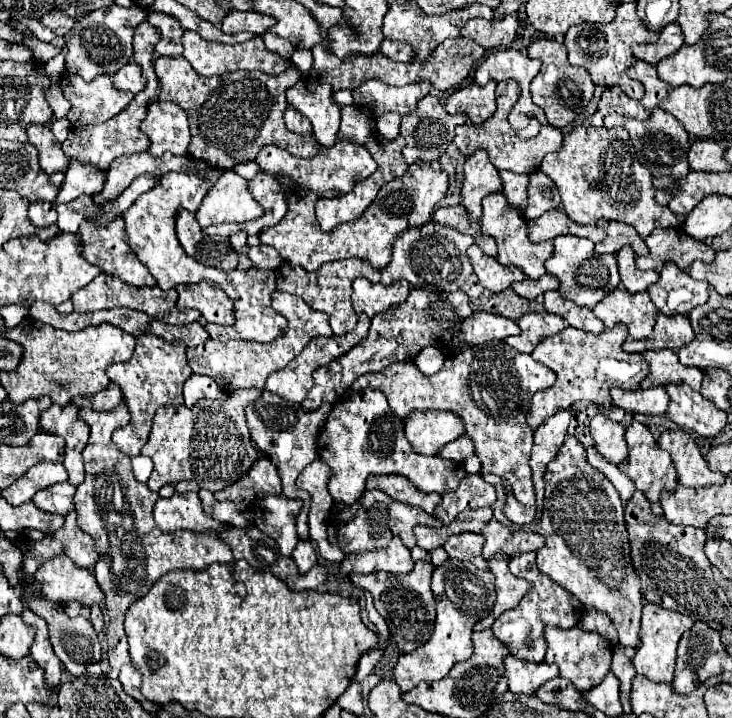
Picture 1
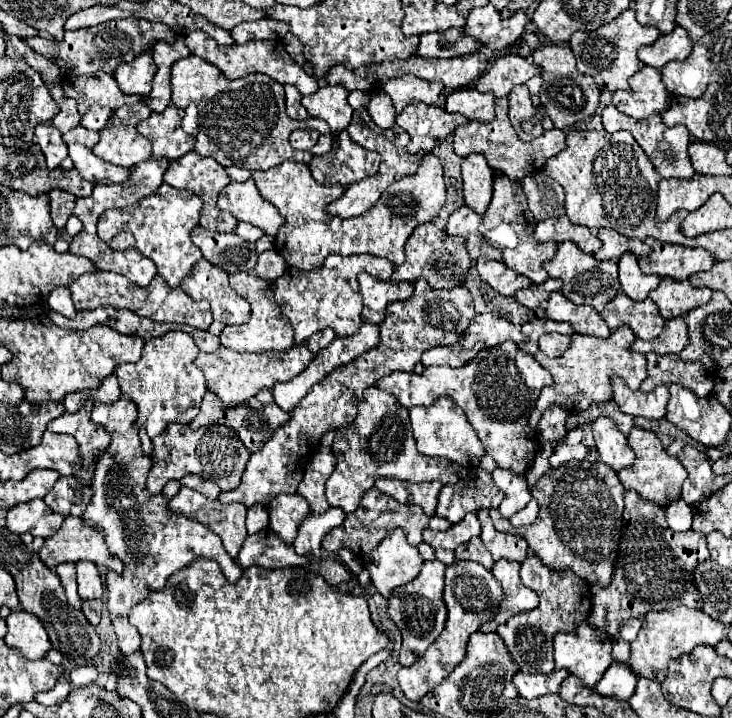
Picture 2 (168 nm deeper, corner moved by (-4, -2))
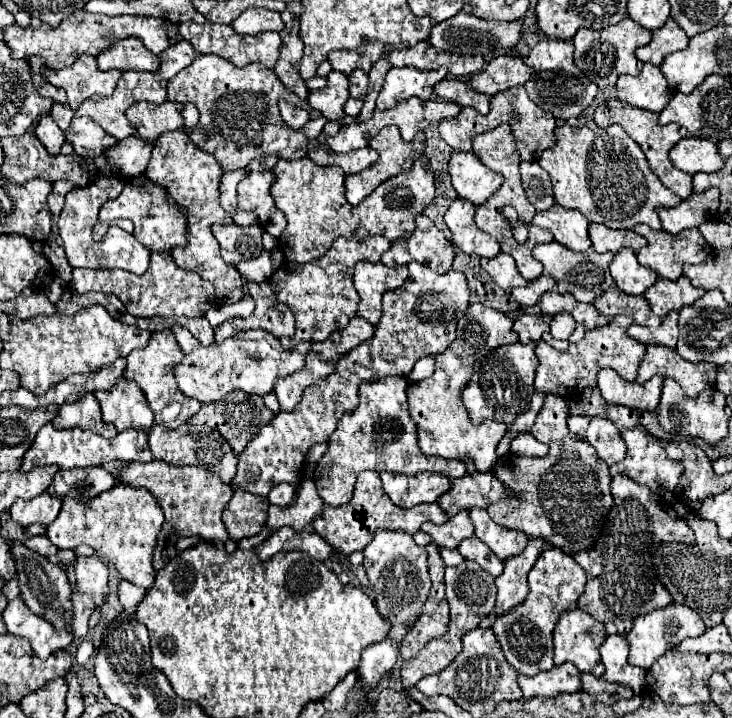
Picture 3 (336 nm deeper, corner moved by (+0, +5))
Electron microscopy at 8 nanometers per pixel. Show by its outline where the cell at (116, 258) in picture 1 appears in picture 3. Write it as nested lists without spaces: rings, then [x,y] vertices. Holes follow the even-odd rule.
[[[101,176],[95,182],[91,182],[87,188],[75,188],[65,196],[65,206],[59,216],[59,234],[63,238],[63,248],[67,254],[67,260],[73,268],[121,268],[133,274],[145,274],[149,268],[149,250],[138,242],[133,234],[130,234],[119,227],[110,227],[107,234],[100,242],[91,238],[91,230],[95,226],[99,208],[121,194],[125,188],[125,182],[117,178]]]

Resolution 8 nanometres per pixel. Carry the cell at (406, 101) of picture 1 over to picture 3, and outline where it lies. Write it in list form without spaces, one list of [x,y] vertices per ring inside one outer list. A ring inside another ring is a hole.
[[[391,68],[385,76],[383,90],[377,98],[377,108],[387,110],[393,108],[397,102],[417,96],[421,100],[429,100],[433,94],[433,88],[437,82],[441,82],[447,76],[447,68],[421,72],[415,68]]]

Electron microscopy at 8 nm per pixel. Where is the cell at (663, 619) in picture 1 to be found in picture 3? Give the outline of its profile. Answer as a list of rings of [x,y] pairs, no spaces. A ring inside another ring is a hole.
[[[669,604],[667,608],[659,608],[645,616],[639,616],[635,620],[633,630],[625,636],[629,642],[629,664],[649,670],[653,666],[653,662],[659,656],[663,656],[667,650],[675,648],[685,638],[701,636],[705,630],[707,630],[707,626],[703,626],[701,616],[697,612],[691,612],[691,608],[685,608],[685,604]]]

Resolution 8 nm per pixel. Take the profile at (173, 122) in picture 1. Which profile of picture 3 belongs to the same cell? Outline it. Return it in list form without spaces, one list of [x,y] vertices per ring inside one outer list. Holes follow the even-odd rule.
[[[139,102],[133,104],[127,110],[127,120],[131,122],[131,126],[137,130],[137,136],[149,144],[155,144],[159,140],[159,136],[163,136],[165,132],[175,132],[175,130],[183,130],[183,116],[181,116],[183,104],[177,102],[163,102],[163,104],[151,104],[151,102]]]

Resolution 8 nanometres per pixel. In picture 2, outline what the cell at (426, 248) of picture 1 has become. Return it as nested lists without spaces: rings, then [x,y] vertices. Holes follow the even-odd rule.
[[[423,223],[409,237],[407,247],[405,247],[405,261],[401,265],[395,265],[391,281],[393,283],[401,283],[401,281],[413,283],[419,277],[425,277],[431,283],[431,287],[447,289],[447,287],[461,285],[467,271],[469,271],[469,255],[467,255],[467,247],[463,239],[455,239],[447,235],[445,231],[437,229],[433,223]]]

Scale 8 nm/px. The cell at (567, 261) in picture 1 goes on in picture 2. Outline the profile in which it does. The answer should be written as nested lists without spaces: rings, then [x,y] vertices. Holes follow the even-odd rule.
[[[571,241],[561,243],[555,257],[551,261],[543,263],[543,267],[549,273],[549,277],[563,281],[561,293],[577,305],[591,305],[595,309],[601,309],[621,291],[621,285],[617,279],[617,261],[613,261],[613,259],[597,261],[593,255],[581,253],[579,247],[575,247],[575,243],[571,243]]]

